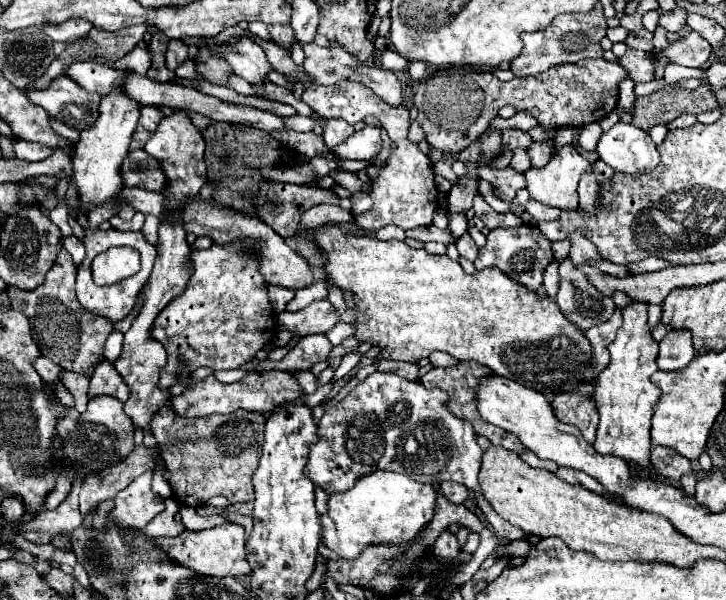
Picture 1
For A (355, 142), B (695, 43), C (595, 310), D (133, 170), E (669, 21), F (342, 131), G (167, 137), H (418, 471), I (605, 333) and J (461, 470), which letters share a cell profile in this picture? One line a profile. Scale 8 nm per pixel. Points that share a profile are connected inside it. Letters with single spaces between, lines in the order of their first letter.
A
B
C
D
E
F
G
H J
I

